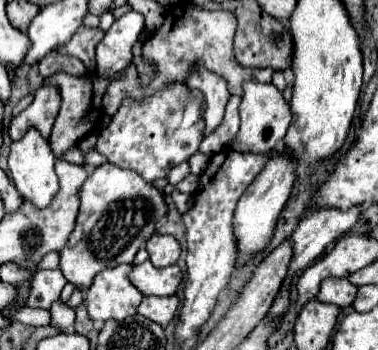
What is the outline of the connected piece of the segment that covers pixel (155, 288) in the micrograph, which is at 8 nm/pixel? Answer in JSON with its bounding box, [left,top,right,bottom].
[128,260,182,296]

